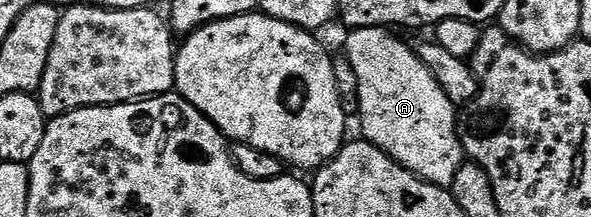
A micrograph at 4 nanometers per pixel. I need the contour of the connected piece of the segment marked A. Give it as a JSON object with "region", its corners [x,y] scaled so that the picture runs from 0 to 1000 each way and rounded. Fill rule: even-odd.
{"region":[[[594,134],[584,157],[582,253],[596,290],[606,369],[606,461],[613,521],[613,613],[618,645],[658,696],[660,728],[677,751],[692,797],[714,829],[766,857],[775,774],[785,751],[780,682],[721,687],[728,650],[728,594],[761,594],[768,576],[772,488],[738,382],[731,327],[717,309],[706,240],[694,226],[658,138]]]}

